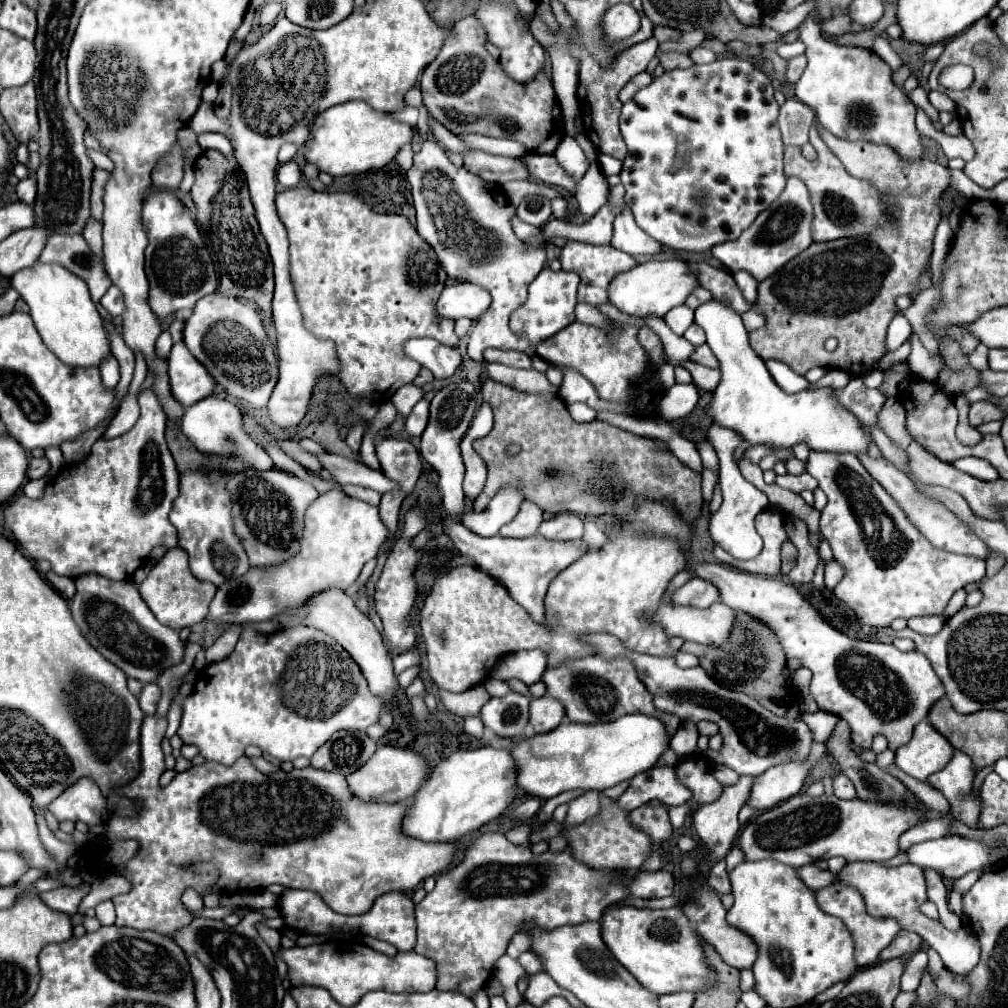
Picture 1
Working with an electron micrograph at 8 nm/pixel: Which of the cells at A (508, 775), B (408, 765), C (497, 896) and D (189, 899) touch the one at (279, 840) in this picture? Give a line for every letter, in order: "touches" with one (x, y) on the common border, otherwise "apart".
A: touches (418, 838)
B: touches (368, 801)
C: touches (447, 867)
D: touches (184, 904)

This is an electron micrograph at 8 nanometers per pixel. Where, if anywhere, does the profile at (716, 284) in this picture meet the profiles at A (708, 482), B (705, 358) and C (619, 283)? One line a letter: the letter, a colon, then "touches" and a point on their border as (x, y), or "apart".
A: apart
B: apart
C: touches (693, 273)

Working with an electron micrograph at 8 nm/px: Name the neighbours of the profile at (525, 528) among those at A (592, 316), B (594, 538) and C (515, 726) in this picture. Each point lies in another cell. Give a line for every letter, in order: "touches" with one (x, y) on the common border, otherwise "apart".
A: apart
B: apart
C: apart

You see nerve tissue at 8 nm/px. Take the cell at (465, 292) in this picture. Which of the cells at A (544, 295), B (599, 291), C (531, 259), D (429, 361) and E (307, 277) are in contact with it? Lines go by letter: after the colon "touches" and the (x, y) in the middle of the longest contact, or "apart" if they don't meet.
A: apart
B: apart
C: touches (483, 288)
D: apart
E: touches (437, 303)

